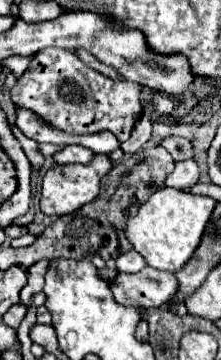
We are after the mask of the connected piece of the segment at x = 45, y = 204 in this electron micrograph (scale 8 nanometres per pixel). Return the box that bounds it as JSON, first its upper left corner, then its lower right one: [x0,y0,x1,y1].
[39,155,111,215]

